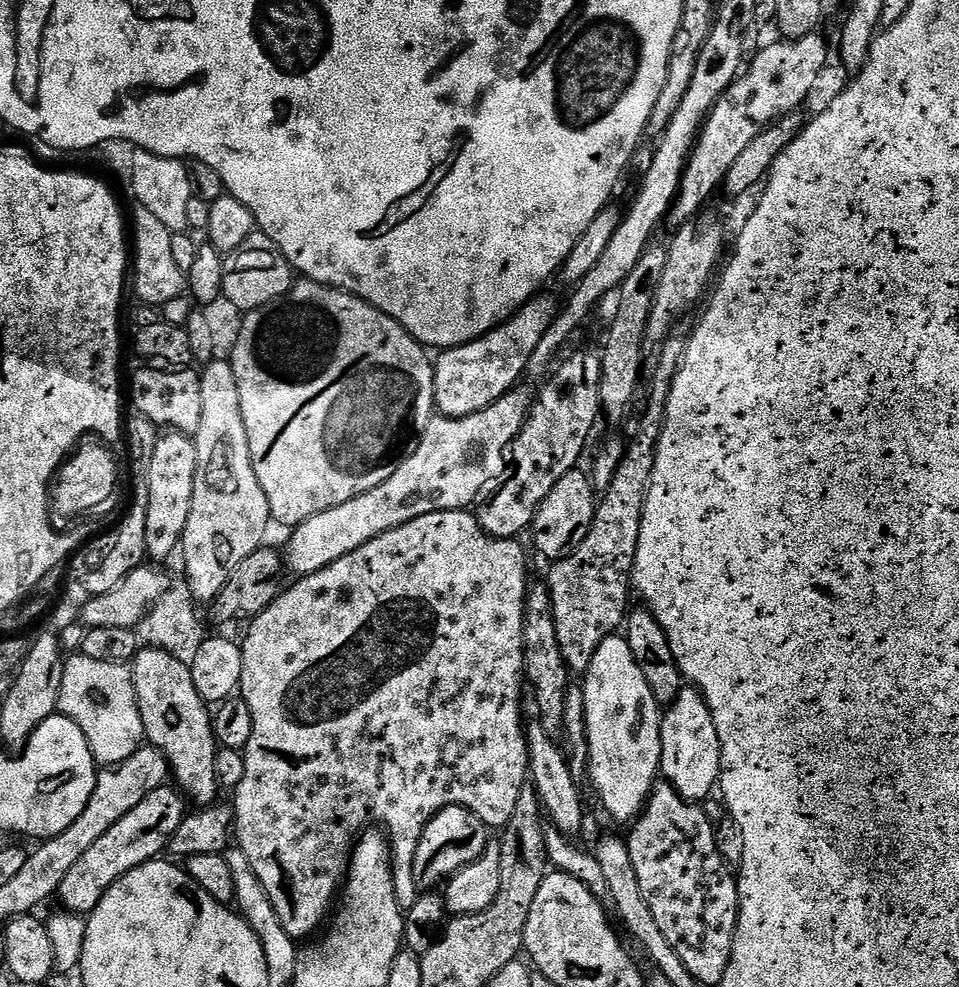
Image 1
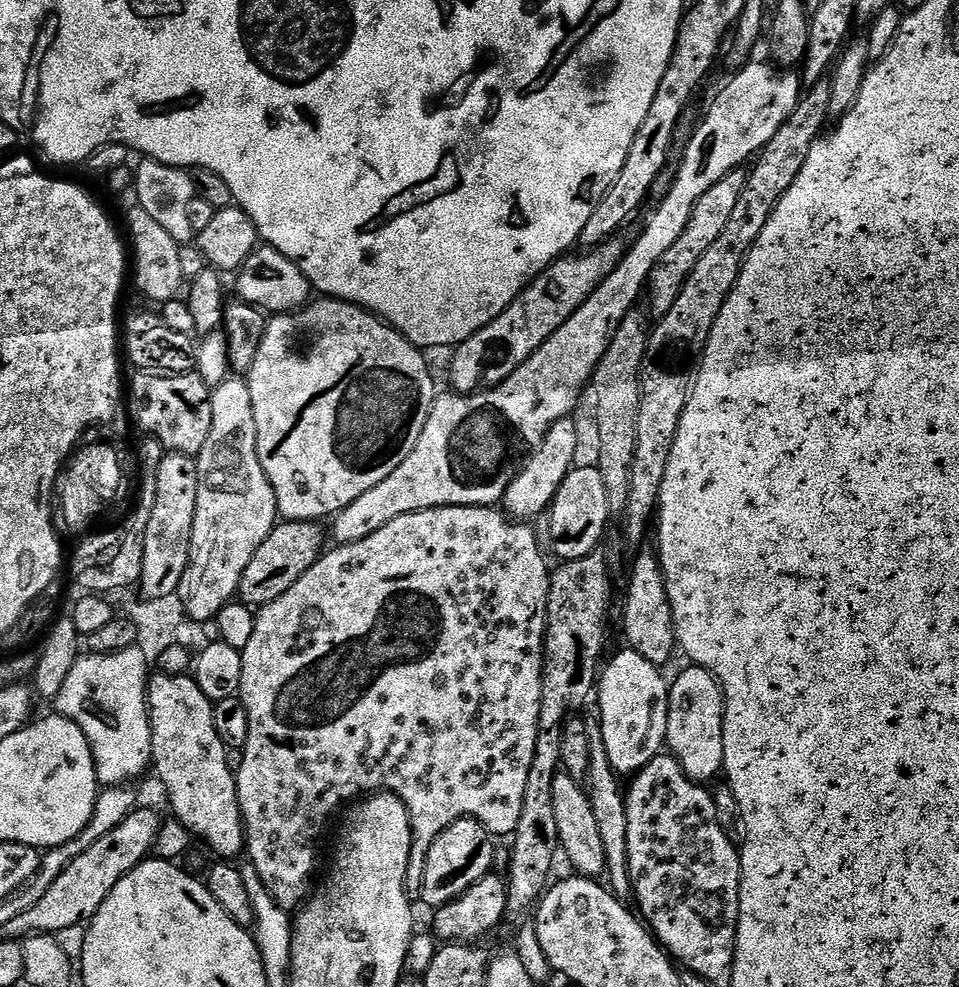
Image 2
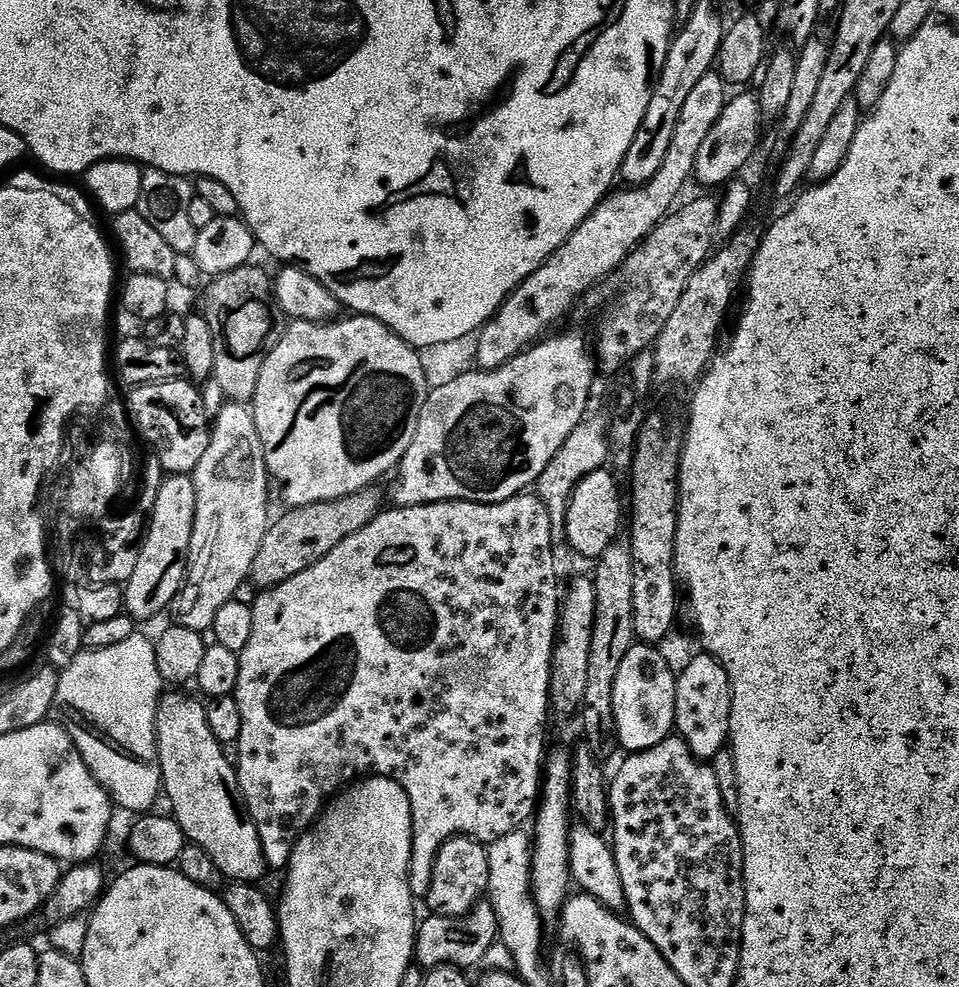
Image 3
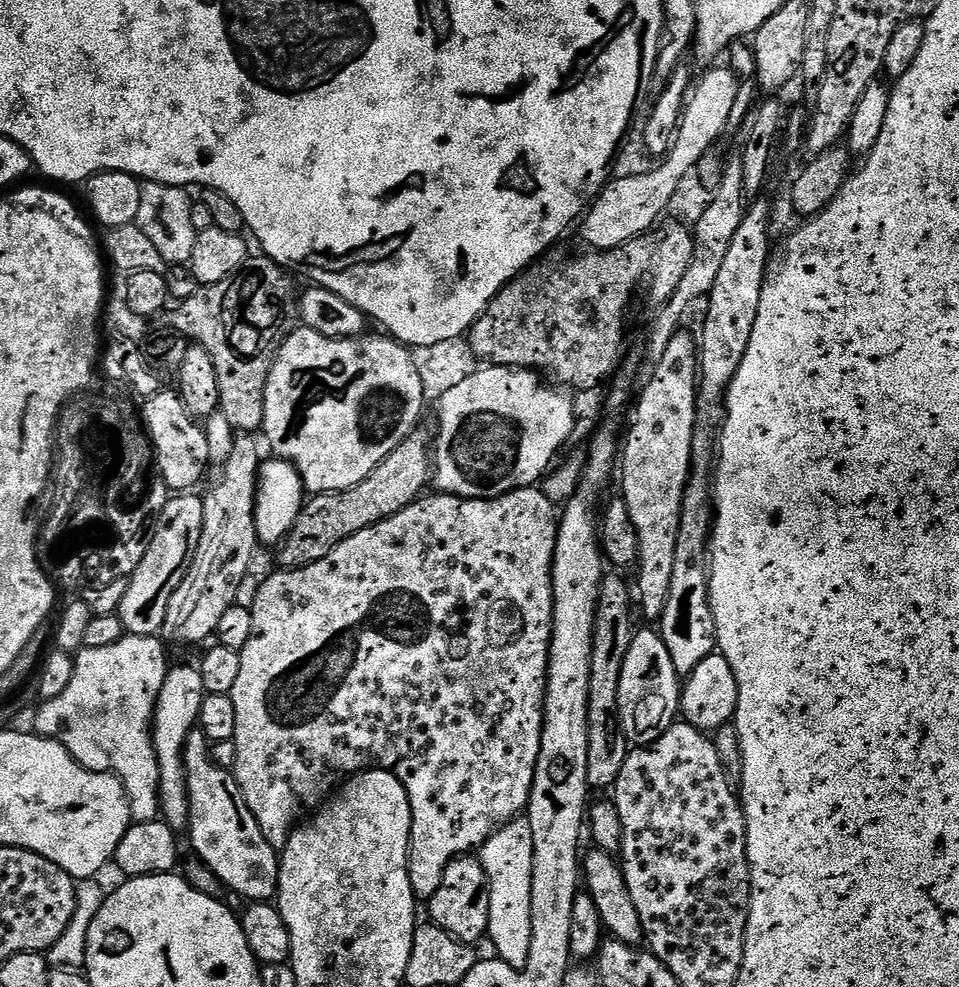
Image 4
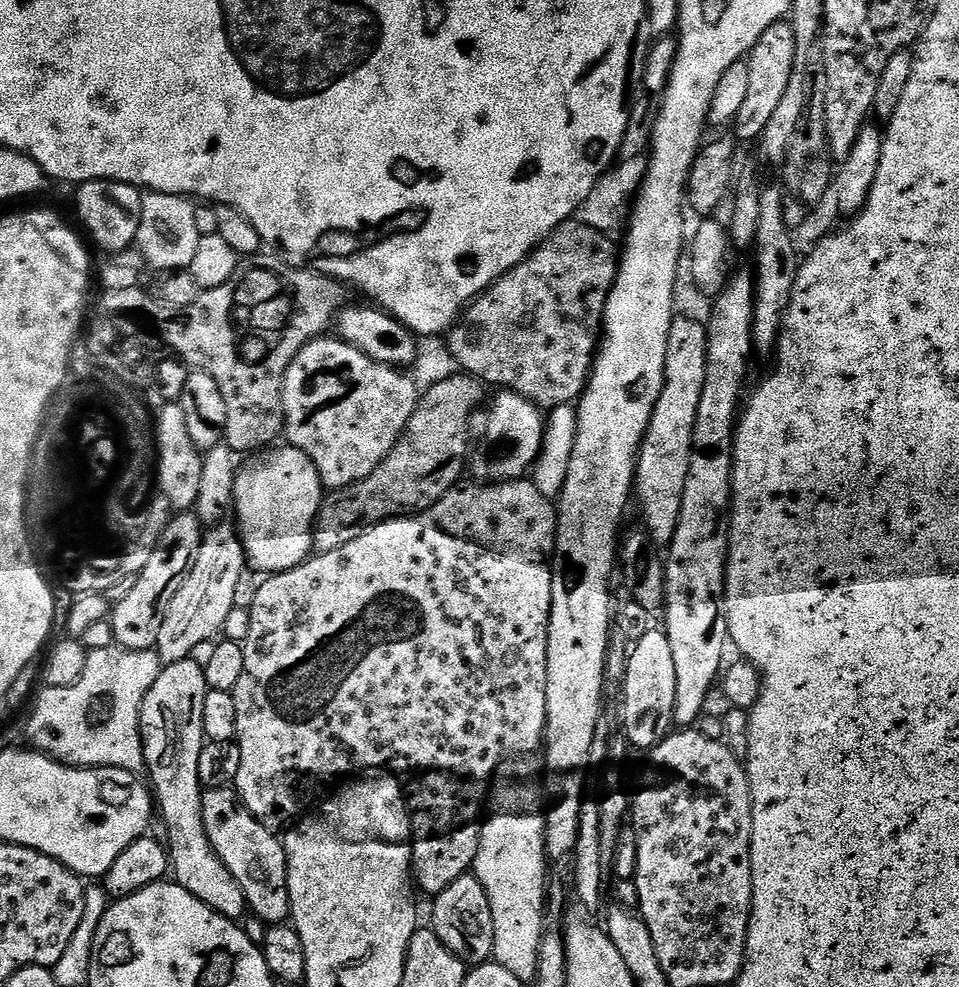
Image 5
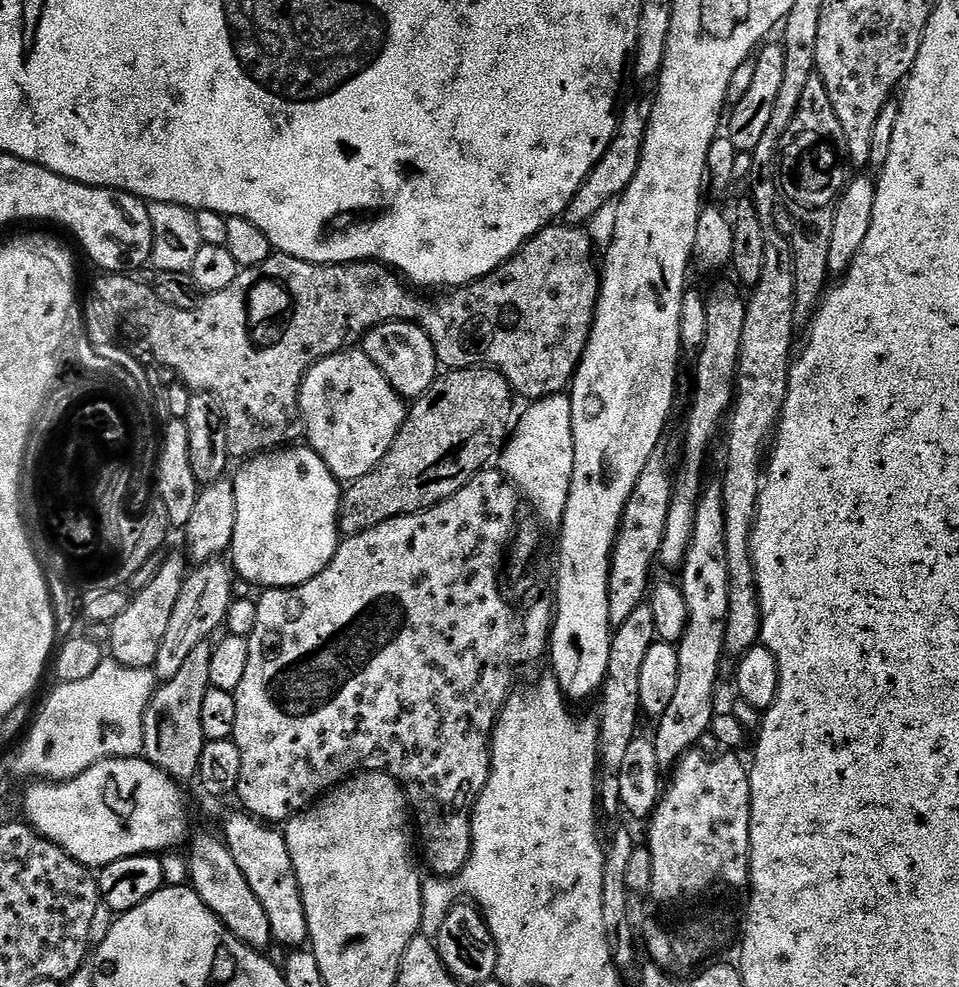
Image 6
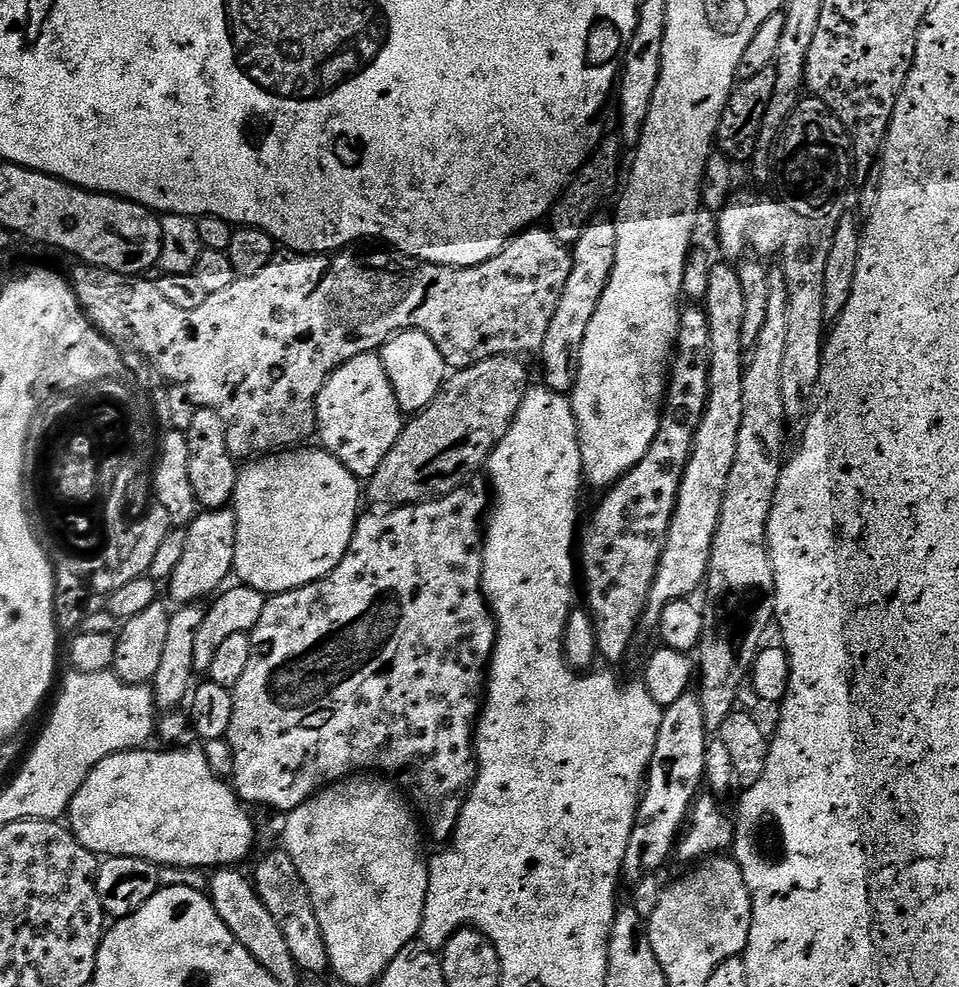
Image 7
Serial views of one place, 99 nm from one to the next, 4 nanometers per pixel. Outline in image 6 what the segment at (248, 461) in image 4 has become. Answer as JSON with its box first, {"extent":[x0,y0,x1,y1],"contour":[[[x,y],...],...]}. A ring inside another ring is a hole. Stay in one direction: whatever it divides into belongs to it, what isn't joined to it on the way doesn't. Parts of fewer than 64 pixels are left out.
{"extent":[154,558,234,681],"contour":[[[213,558],[207,564],[199,565],[185,580],[182,594],[178,594],[178,606],[174,606],[170,626],[166,629],[166,638],[162,638],[162,647],[158,650],[158,658],[154,665],[157,681],[174,678],[174,674],[182,670],[190,650],[205,643],[209,639],[208,635],[219,624],[221,627],[227,621],[228,607],[234,599],[232,580],[234,581],[233,569],[220,558]]]}

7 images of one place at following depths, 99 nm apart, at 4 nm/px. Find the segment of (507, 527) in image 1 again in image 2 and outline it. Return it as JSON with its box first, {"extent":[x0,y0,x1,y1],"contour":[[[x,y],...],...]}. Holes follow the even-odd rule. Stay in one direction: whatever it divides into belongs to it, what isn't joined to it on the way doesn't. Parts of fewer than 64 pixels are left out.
{"extent":[502,418,580,522],"contour":[[[565,418],[554,422],[543,440],[535,445],[534,450],[527,453],[528,461],[524,465],[519,465],[516,475],[508,483],[502,499],[502,508],[513,520],[528,522],[531,521],[531,516],[543,517],[552,505],[558,486],[562,486],[566,474],[572,471],[577,463],[576,447],[580,444],[580,436],[576,433],[576,424],[573,420]]]}

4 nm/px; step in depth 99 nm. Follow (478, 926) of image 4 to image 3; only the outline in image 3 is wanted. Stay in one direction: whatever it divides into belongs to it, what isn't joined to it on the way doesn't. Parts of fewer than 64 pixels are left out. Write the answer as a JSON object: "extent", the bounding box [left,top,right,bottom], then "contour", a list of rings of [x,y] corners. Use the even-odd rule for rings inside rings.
{"extent":[426,836,490,920],"contour":[[[469,836],[450,838],[444,843],[442,850],[438,850],[438,858],[434,862],[434,874],[426,897],[427,911],[433,916],[445,916],[455,920],[467,917],[485,899],[489,882],[490,862],[487,847]]]}

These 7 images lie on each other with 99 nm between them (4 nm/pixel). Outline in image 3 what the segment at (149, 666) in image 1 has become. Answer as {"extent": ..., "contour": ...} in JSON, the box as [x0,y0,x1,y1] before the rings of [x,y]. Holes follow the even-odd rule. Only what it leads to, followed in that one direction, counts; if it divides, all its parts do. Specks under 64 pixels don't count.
{"extent":[156,690,266,882],"contour":[[[172,690],[161,695],[158,714],[156,715],[156,745],[160,755],[162,770],[163,795],[172,803],[171,815],[182,826],[185,837],[192,840],[212,859],[212,864],[232,882],[260,882],[266,873],[262,842],[254,818],[248,812],[244,795],[240,789],[240,780],[236,777],[237,765],[228,761],[225,745],[214,738],[210,730],[208,710],[203,699],[195,700],[192,696],[183,696],[183,691]]]}

